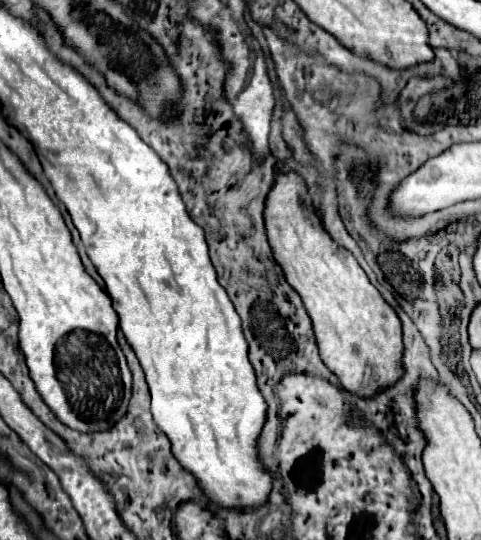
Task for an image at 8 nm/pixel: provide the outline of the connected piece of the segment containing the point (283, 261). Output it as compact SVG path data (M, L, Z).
M276 174L276 184L272 186L264 202L264 222L276 262L282 266L288 284L300 294L306 304L324 364L340 378L340 384L352 394L372 396L378 392L380 386L392 386L402 376L400 356L404 346L400 318L396 316L392 306L380 296L380 292L370 284L366 272L360 268L352 252L338 246L334 238L326 232L322 218L316 214L308 188L298 174Z

